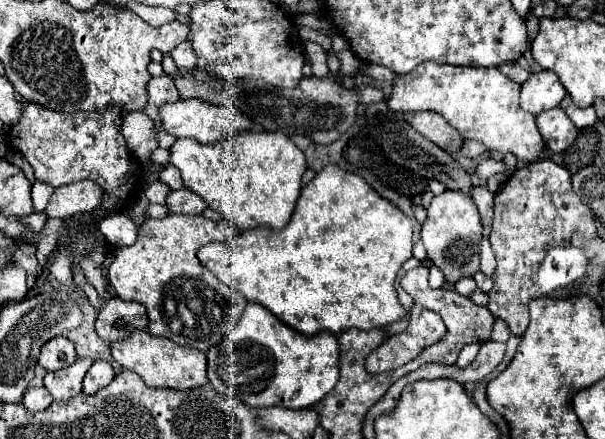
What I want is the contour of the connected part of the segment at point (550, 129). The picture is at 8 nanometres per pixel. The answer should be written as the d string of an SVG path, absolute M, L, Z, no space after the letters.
M561 107L539 113L537 127L539 127L539 133L541 133L547 149L551 149L553 153L565 151L577 137L577 127L563 113Z

